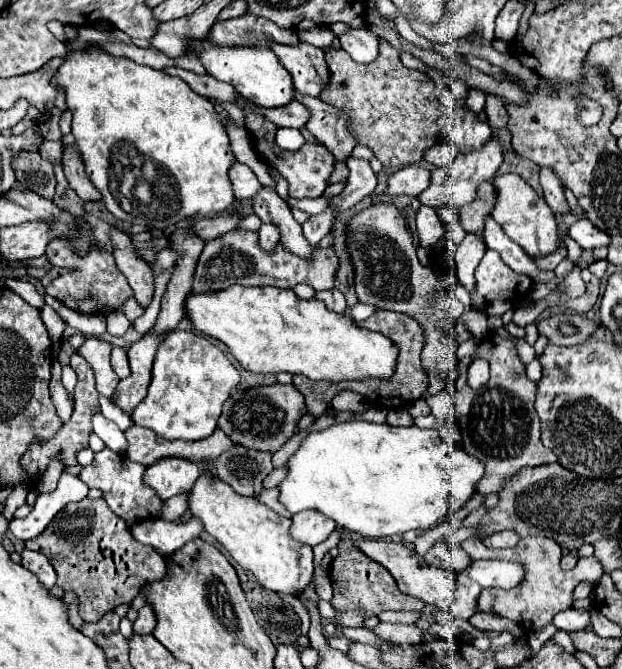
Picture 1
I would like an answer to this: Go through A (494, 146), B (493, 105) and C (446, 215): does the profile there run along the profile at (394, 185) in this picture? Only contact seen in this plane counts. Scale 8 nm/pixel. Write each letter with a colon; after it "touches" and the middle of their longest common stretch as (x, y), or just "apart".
A: touches (428, 184)
B: apart
C: apart

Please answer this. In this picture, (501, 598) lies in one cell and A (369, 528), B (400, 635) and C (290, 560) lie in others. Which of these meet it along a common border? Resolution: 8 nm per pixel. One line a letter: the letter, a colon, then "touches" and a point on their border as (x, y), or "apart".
A: apart
B: apart
C: apart

